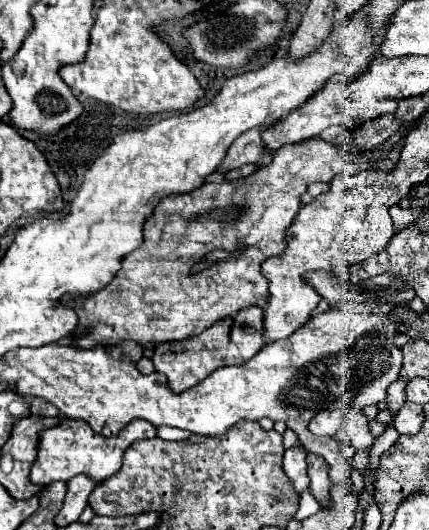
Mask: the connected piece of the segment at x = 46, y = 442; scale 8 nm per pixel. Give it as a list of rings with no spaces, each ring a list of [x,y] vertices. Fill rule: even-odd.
[[[64,420],[62,424],[48,428],[42,432],[40,436],[40,448],[38,448],[38,460],[32,466],[32,482],[46,488],[52,482],[68,482],[72,476],[78,474],[86,474],[88,478],[102,482],[104,478],[116,474],[122,466],[122,454],[124,450],[142,438],[154,438],[156,430],[154,426],[150,426],[150,422],[142,422],[142,420],[134,420],[130,422],[130,426],[124,426],[124,430],[120,434],[116,434],[114,438],[102,438],[100,434],[92,432],[90,426],[86,426],[86,422],[80,420]]]

